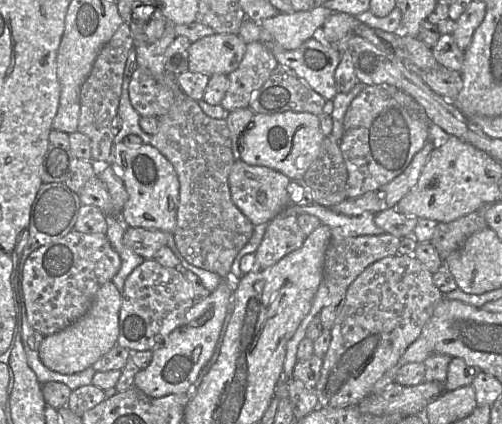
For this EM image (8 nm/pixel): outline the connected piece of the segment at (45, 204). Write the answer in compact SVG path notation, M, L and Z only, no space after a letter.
M64 182L42 183L31 206L28 240L20 259L20 271L30 253L39 247L52 243L74 230L78 211L82 203L79 195L73 192Z

